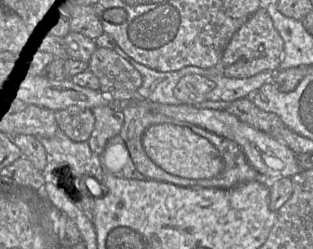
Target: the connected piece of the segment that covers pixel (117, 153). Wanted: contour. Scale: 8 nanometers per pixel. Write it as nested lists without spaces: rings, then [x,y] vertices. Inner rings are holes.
[[[119,135],[109,142],[100,158],[105,172],[126,179],[149,180],[136,169],[128,149]]]

